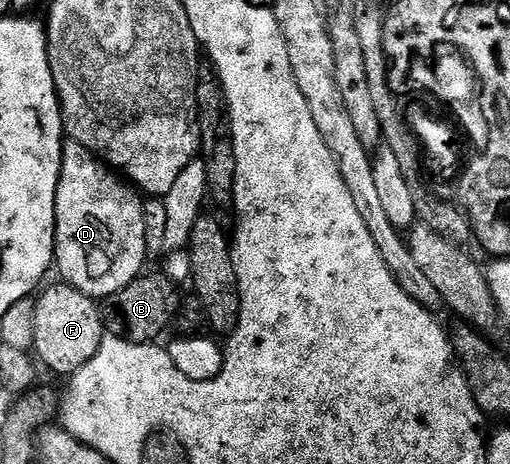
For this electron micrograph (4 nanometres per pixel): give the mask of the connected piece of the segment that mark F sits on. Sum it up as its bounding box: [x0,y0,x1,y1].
[33,285,104,376]

